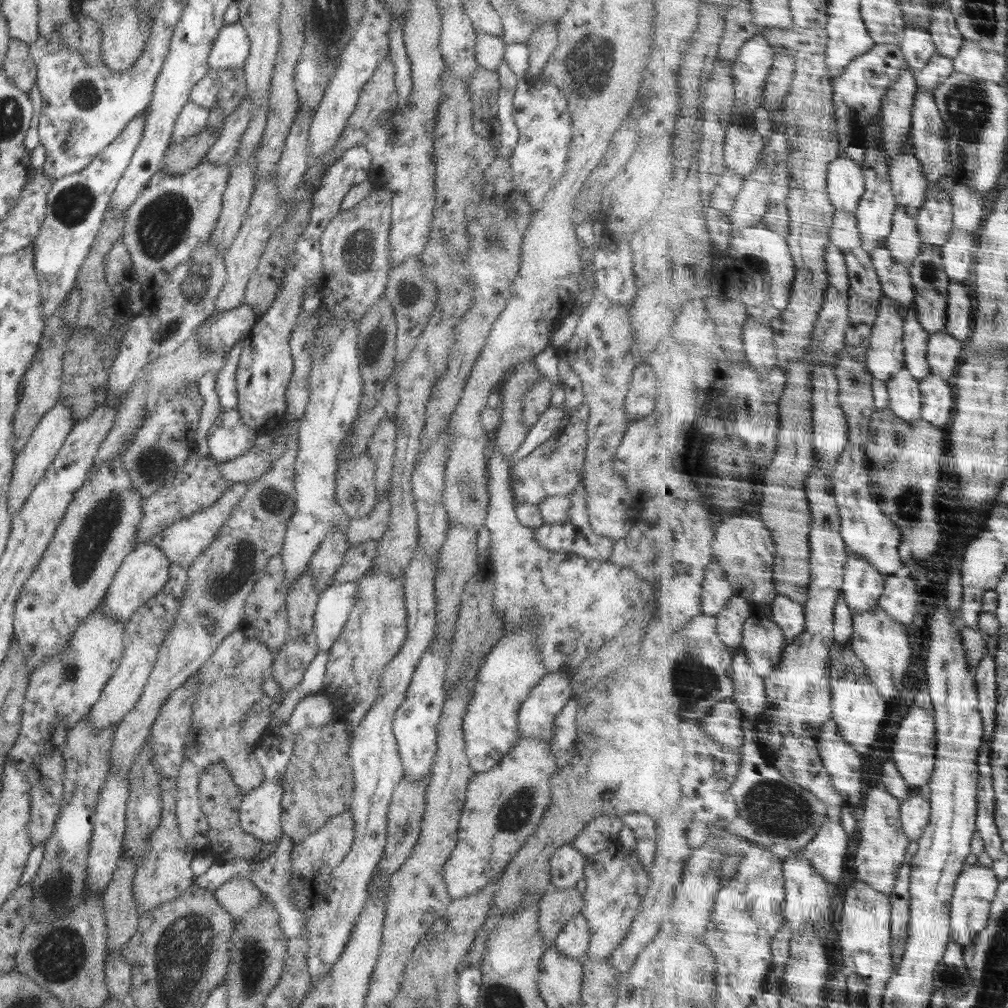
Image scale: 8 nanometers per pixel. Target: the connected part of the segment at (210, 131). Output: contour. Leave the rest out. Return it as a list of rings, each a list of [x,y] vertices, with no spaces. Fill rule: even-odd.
[[[217,104],[209,110],[208,122],[203,131],[182,142],[170,143],[165,152],[162,171],[168,174],[182,174],[204,160],[210,147],[220,136],[226,117]]]

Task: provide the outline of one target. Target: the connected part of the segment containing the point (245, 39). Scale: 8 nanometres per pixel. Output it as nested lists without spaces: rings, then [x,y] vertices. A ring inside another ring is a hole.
[[[226,24],[212,45],[207,58],[212,71],[244,68],[251,43],[246,30],[239,24]]]

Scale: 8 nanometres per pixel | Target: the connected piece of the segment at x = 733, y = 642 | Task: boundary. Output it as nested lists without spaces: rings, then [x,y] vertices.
[[[732,597],[719,618],[719,635],[734,654],[743,652],[745,624],[753,613],[753,603],[744,597]]]

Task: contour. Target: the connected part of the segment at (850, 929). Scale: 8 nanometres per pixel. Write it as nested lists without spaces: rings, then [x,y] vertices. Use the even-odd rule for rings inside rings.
[[[858,878],[846,893],[841,916],[840,944],[846,968],[861,974],[869,987],[878,987],[885,992],[898,971],[893,952],[893,899],[890,894]]]

